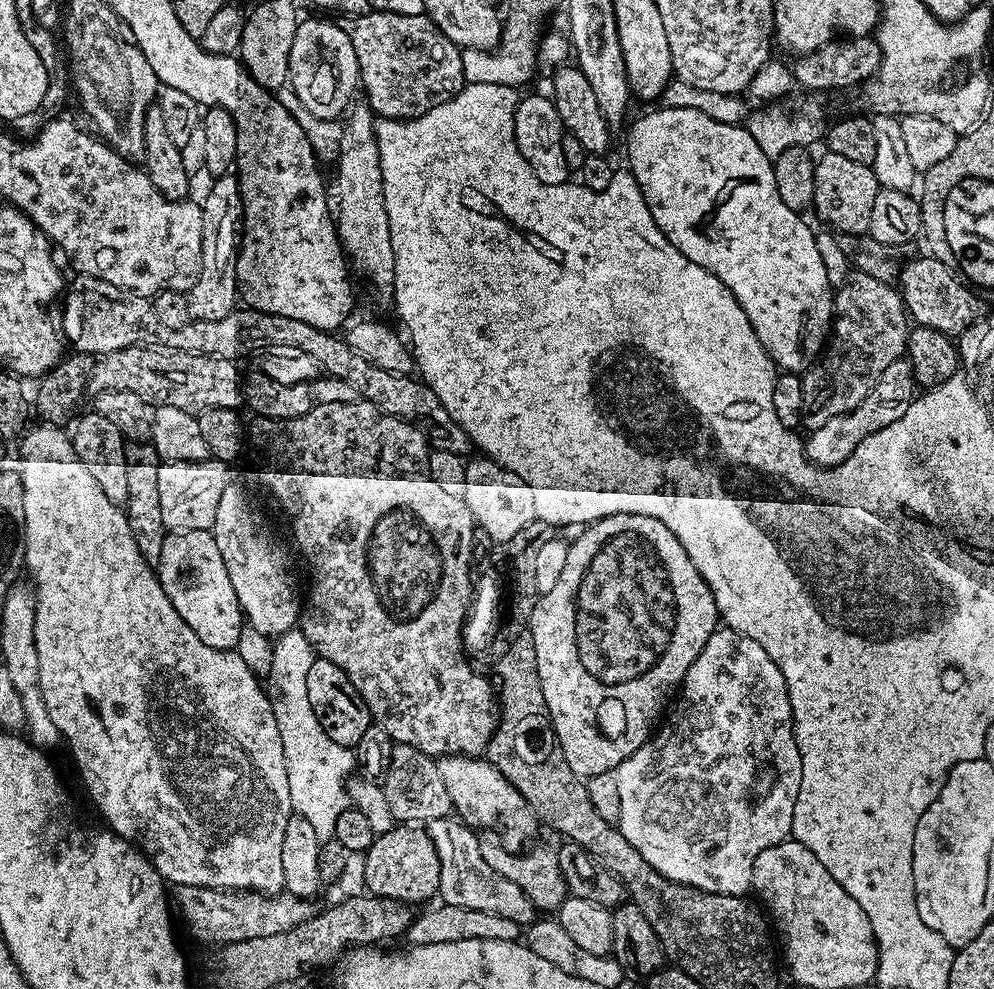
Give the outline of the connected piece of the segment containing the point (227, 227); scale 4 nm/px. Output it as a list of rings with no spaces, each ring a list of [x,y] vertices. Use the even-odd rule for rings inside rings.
[[[235,175],[217,176],[211,181],[208,193],[202,199],[204,225],[202,226],[202,254],[200,277],[188,291],[190,314],[193,320],[217,321],[238,308],[238,237],[244,222],[244,199],[240,193],[240,181]]]

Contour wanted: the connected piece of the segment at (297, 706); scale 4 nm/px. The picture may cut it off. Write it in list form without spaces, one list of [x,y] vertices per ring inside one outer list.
[[[293,630],[275,637],[270,676],[277,680],[277,684],[272,709],[278,722],[278,734],[282,734],[292,811],[295,815],[305,816],[316,827],[317,833],[332,834],[336,831],[338,814],[350,807],[346,777],[351,768],[353,771],[357,767],[357,762],[352,748],[334,742],[330,734],[322,730],[310,706],[310,698],[306,694],[306,674],[310,674],[313,659],[312,647],[303,632]]]

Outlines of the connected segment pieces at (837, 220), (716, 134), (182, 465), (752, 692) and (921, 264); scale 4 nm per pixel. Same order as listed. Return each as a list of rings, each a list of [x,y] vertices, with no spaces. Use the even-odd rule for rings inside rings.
[[[825,151],[824,157],[816,160],[814,174],[814,198],[812,208],[825,220],[829,229],[846,235],[862,235],[870,226],[870,214],[874,210],[874,198],[881,187],[874,170],[862,162],[842,158],[842,154]]]
[[[661,106],[657,112],[648,112],[645,116],[640,116],[636,121],[631,121],[627,129],[628,134],[628,164],[630,175],[636,179],[642,194],[646,198],[646,206],[662,234],[676,249],[690,262],[702,266],[705,274],[716,276],[720,283],[728,287],[732,292],[736,303],[742,310],[746,310],[746,318],[750,318],[752,332],[758,334],[758,342],[761,348],[765,348],[768,357],[772,359],[777,369],[785,373],[803,374],[820,359],[821,352],[824,351],[834,323],[834,288],[827,280],[826,268],[823,265],[822,257],[816,245],[816,232],[808,229],[808,224],[803,219],[801,213],[790,210],[782,198],[778,198],[778,186],[774,186],[774,170],[772,169],[773,159],[767,157],[762,152],[762,146],[758,144],[744,126],[737,124],[716,123],[706,114],[700,113],[698,109],[692,108],[671,108]]]
[[[208,459],[186,463],[181,460],[165,461],[158,470],[158,498],[161,499],[162,522],[167,531],[211,531],[217,520],[218,503],[222,494],[231,487],[231,465],[227,461]]]
[[[720,626],[714,634],[710,634],[706,646],[702,646],[702,654],[694,658],[690,670],[686,670],[683,692],[684,697],[675,701],[676,709],[675,704],[671,709],[672,717],[670,712],[667,719],[655,729],[654,735],[614,770],[622,801],[618,827],[626,842],[630,842],[630,846],[634,846],[634,850],[638,850],[638,854],[642,854],[642,858],[646,858],[646,862],[658,870],[658,874],[673,884],[688,884],[691,888],[701,888],[704,892],[717,892],[723,896],[743,896],[752,888],[754,858],[758,858],[762,850],[770,850],[770,846],[781,844],[792,836],[794,802],[798,802],[798,790],[802,786],[802,758],[796,745],[796,731],[792,728],[792,707],[786,678],[782,678],[782,670],[778,670],[770,654],[761,652],[758,642],[745,640],[731,628]]]
[[[925,254],[921,260],[914,260],[901,270],[898,291],[904,297],[904,306],[908,310],[909,317],[919,327],[959,334],[977,319],[977,297],[973,289],[931,254]]]

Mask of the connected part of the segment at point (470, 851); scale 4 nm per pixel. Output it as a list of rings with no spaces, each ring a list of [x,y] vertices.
[[[445,818],[442,820],[427,821],[426,831],[434,846],[438,850],[440,859],[440,891],[439,899],[450,906],[466,906],[470,910],[482,910],[486,914],[498,914],[502,918],[510,918],[510,922],[521,926],[527,926],[537,919],[538,911],[530,900],[523,893],[521,887],[510,882],[509,878],[504,878],[502,874],[496,872],[493,861],[484,857],[484,852],[480,849],[480,844],[476,841],[477,833],[469,828],[467,824],[456,818]]]

